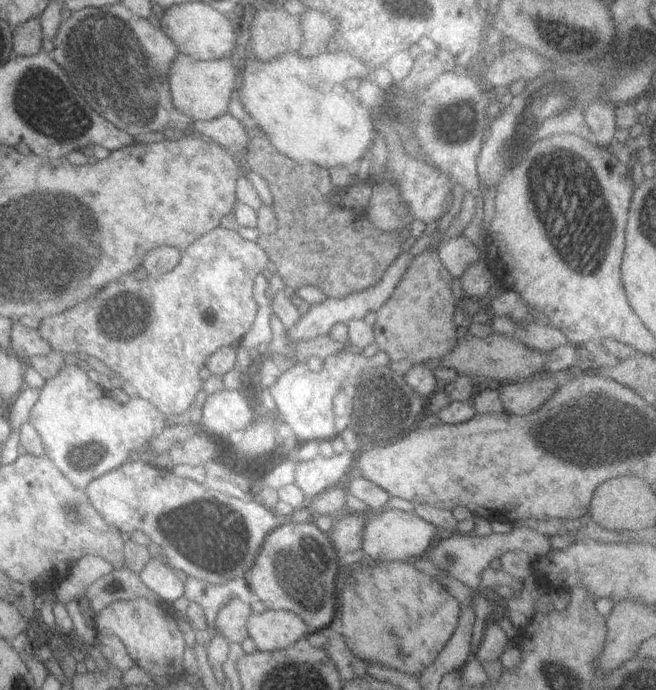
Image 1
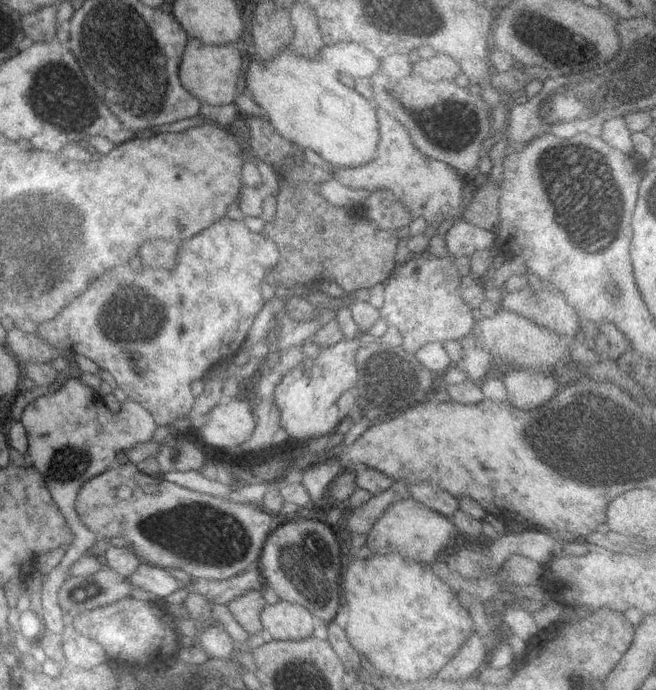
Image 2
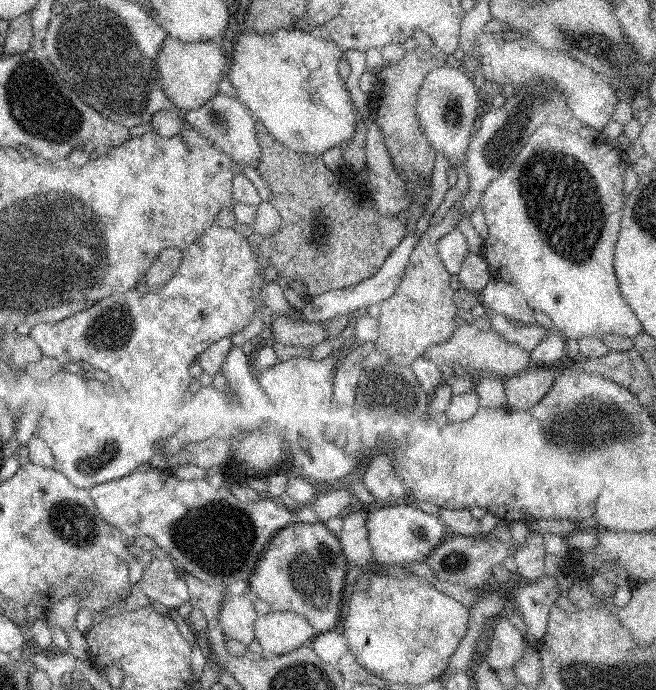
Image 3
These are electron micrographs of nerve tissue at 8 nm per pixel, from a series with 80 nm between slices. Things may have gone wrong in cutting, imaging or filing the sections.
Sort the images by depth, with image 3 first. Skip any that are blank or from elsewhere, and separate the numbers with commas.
3, 1, 2

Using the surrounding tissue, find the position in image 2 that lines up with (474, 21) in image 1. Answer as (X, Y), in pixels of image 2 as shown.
(479, 31)

